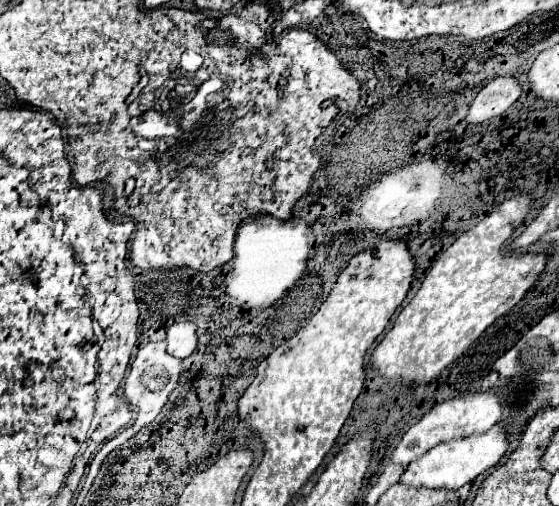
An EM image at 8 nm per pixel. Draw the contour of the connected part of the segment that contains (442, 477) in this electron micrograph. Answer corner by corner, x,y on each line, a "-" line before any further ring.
496,424
492,430
484,434
474,434
472,438
460,438
456,442
442,442
440,446
434,446
424,454
424,458
418,458
416,462
410,462
406,472
400,476
398,484
404,486
424,486
432,490
458,490
460,486
472,482
478,474
486,472
490,466
494,466
502,454
508,450
508,440
506,440
506,426

